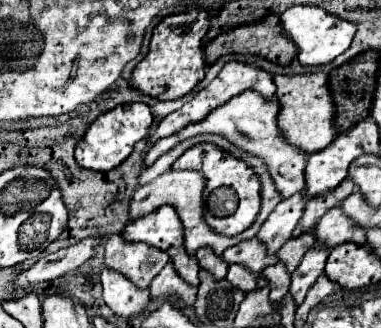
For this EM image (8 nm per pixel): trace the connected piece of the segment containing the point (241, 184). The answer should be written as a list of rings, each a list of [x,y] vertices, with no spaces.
[[[199,144],[189,148],[175,164],[173,170],[197,170],[205,176],[205,190],[203,190],[203,198],[205,198],[205,212],[203,218],[209,224],[209,228],[221,236],[237,236],[243,230],[247,230],[255,216],[259,214],[259,178],[257,174],[251,170],[251,166],[247,166],[245,162],[237,160],[235,156],[231,156],[229,152],[213,146],[213,144]]]

